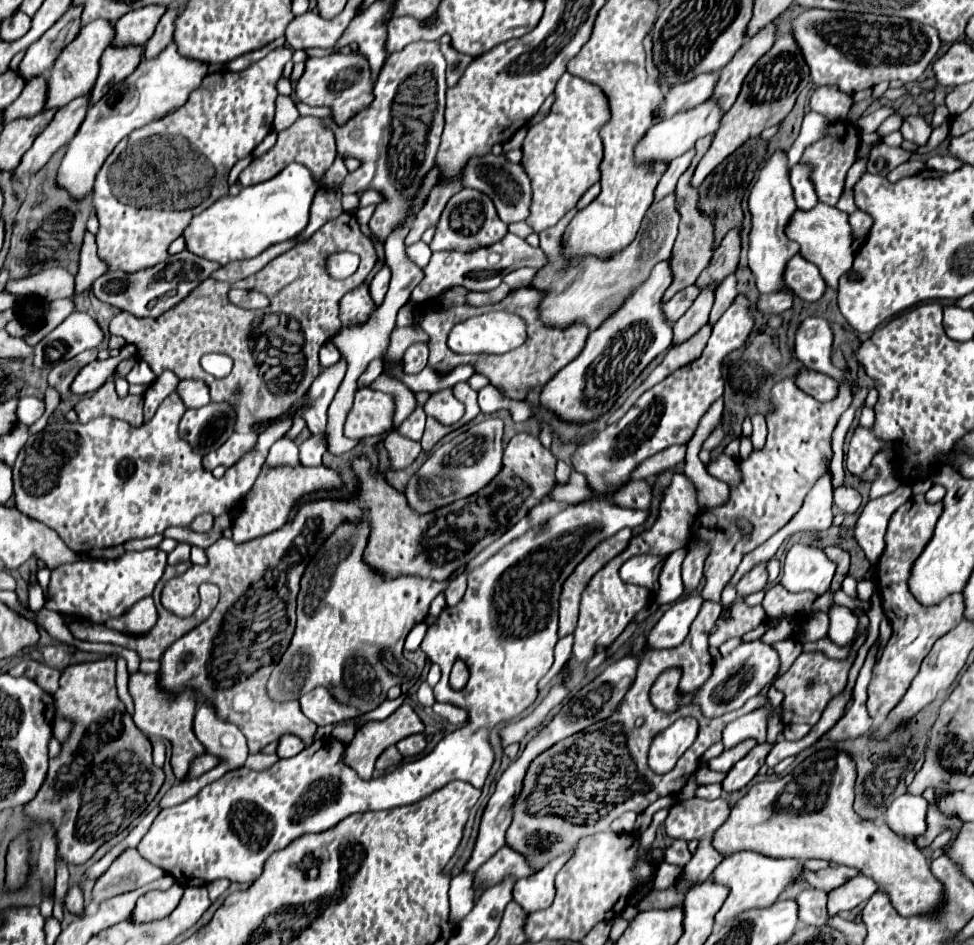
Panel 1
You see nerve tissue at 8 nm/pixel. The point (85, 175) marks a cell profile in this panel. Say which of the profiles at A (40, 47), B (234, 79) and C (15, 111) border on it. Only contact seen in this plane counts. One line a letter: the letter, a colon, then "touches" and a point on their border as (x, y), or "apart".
A: apart
B: touches (143, 126)
C: apart

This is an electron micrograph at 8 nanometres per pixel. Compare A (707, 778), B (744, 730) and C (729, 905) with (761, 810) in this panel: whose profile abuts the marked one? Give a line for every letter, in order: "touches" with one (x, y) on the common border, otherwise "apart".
A: apart
B: apart
C: touches (764, 854)

